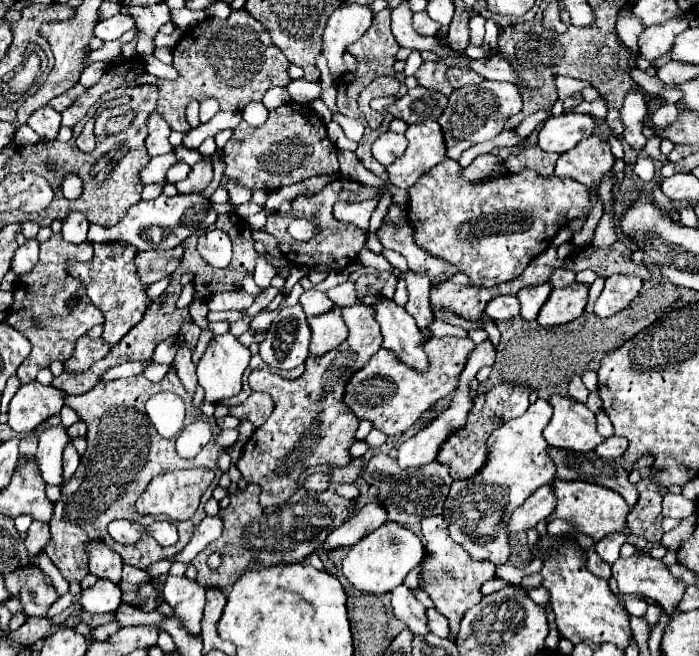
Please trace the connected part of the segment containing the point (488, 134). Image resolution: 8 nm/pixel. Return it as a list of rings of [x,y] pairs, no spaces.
[[[483,81],[479,85],[465,85],[449,95],[449,103],[439,117],[447,157],[459,159],[461,153],[477,143],[489,141],[503,131],[503,123],[521,111],[521,95],[513,83]]]

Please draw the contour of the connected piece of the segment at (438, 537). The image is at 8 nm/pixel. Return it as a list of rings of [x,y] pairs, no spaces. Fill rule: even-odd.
[[[441,515],[427,517],[425,521],[421,521],[421,535],[425,543],[425,553],[427,553],[423,559],[421,589],[429,593],[429,597],[435,603],[435,609],[449,619],[451,639],[455,639],[465,611],[481,601],[481,591],[479,591],[481,583],[495,577],[495,565],[489,561],[473,561],[471,555],[449,537],[447,521]]]

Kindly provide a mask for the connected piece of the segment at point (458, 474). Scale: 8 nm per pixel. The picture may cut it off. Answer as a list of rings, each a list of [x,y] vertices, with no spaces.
[[[501,383],[501,385],[491,387],[491,391],[487,391],[487,393],[475,395],[473,407],[467,415],[467,423],[443,441],[443,445],[439,447],[439,453],[437,453],[437,461],[449,467],[449,473],[453,479],[475,477],[487,461],[487,439],[495,429],[495,421],[497,419],[501,419],[501,421],[515,419],[515,417],[523,415],[527,407],[529,407],[529,389],[527,387]]]

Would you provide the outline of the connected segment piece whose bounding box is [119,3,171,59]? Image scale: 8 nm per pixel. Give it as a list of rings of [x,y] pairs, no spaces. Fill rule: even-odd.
[[[165,3],[151,5],[151,7],[121,7],[119,13],[133,15],[133,19],[137,23],[137,29],[141,33],[139,43],[137,43],[137,53],[143,59],[153,53],[155,47],[151,47],[151,41],[159,33],[159,27],[165,25],[165,23],[171,23],[169,7]]]

